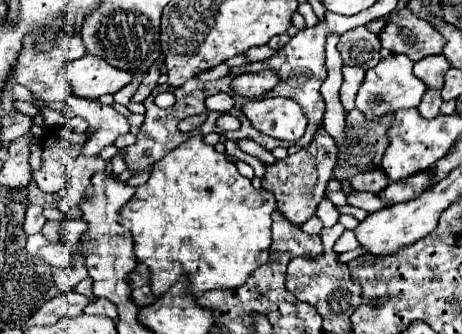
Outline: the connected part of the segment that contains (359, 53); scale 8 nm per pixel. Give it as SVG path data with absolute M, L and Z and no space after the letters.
M357 27L339 37L337 51L343 59L369 59L363 69L371 69L381 61L381 41L367 27Z

